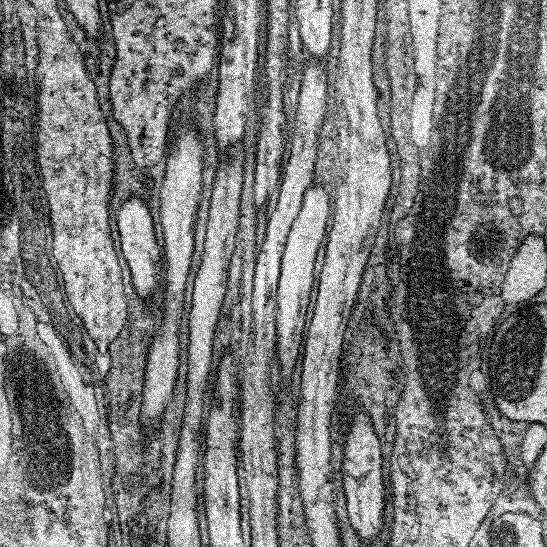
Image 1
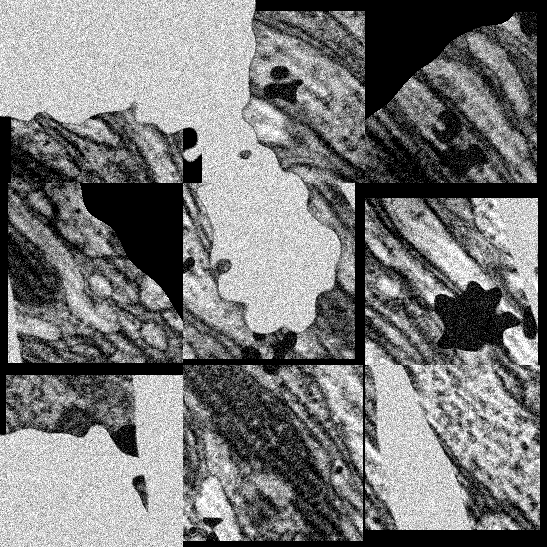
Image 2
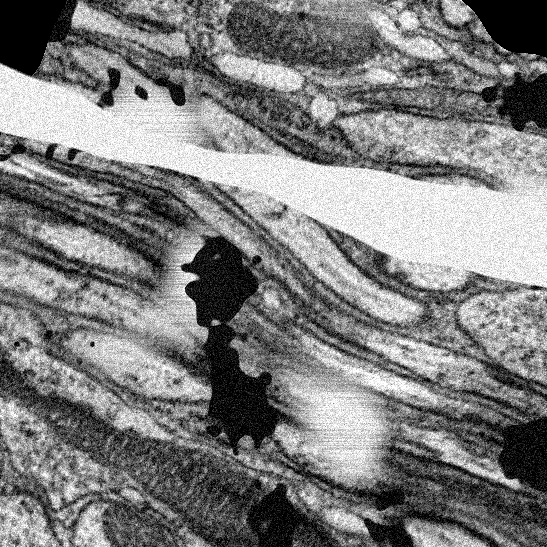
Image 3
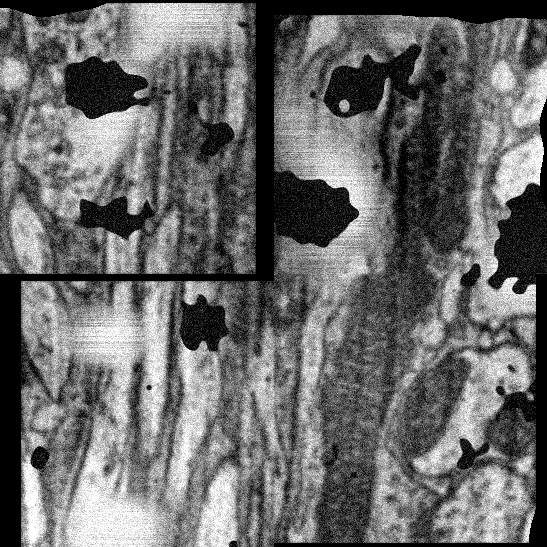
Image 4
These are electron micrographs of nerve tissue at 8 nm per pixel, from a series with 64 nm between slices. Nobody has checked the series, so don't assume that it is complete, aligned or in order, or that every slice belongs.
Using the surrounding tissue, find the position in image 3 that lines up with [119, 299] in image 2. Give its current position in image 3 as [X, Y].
[427, 22]

